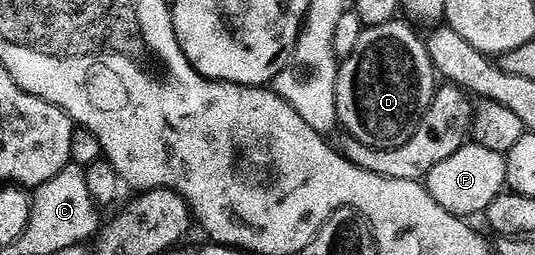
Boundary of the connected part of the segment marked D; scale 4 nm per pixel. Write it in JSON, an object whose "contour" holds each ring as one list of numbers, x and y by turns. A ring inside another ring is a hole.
{"contour":[[395,21,363,30,356,49,341,64,338,72,338,98,344,101,340,123,349,138,376,149,400,149,422,125,422,118,430,112,436,94,436,72,423,36,418,36,409,22]]}

